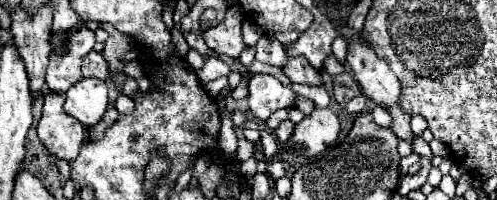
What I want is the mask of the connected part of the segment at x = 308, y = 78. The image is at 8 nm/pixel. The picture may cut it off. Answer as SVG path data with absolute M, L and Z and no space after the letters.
M290 56L282 70L292 82L300 82L300 84L308 84L308 86L322 86L322 78L320 78L318 70L314 70L304 60L304 56Z

